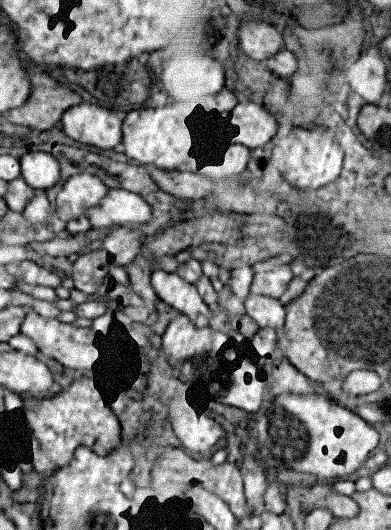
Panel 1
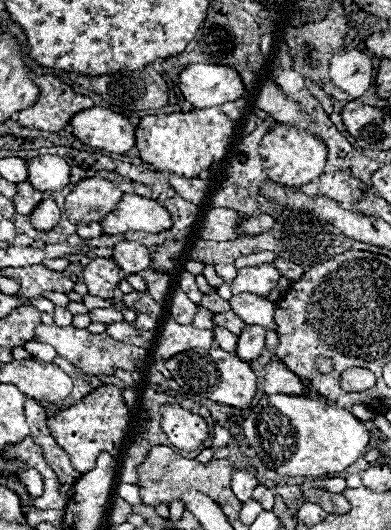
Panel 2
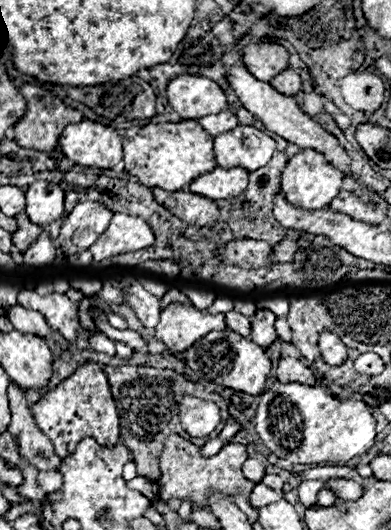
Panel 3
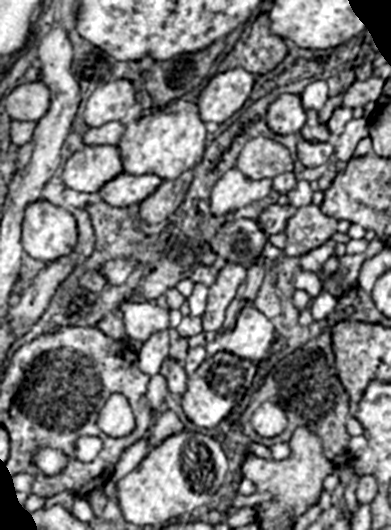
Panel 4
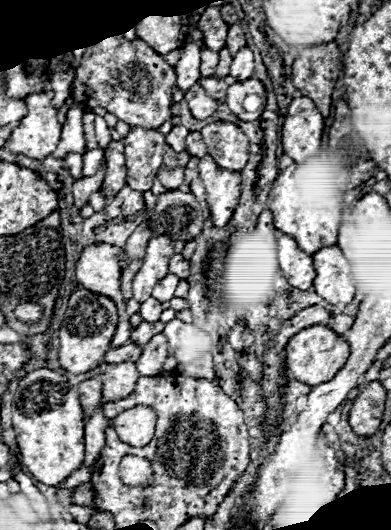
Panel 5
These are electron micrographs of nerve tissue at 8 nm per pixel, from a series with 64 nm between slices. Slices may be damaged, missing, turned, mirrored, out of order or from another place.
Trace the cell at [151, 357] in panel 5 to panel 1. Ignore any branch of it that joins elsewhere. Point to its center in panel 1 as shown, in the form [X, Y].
[268, 312]

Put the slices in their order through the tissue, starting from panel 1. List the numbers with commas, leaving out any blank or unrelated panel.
1, 2, 3, 4, 5

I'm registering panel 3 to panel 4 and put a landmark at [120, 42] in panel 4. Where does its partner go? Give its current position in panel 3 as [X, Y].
[160, 44]

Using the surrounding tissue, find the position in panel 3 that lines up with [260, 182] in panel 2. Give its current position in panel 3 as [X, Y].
[278, 206]

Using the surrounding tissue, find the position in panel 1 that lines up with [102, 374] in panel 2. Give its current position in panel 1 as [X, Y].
[84, 369]

